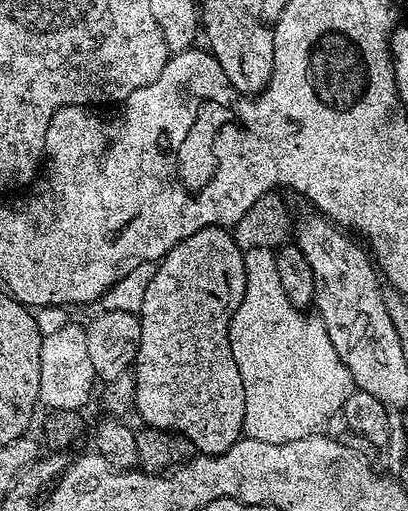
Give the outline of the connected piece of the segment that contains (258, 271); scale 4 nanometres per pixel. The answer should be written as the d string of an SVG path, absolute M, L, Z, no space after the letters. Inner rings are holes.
M247 250L246 295L230 321L230 347L240 368L246 397L244 434L261 442L295 442L314 432L322 414L334 414L346 405L352 390L350 369L340 360L321 317L305 318L299 307L290 305L288 296L278 279L278 263L269 250Z

